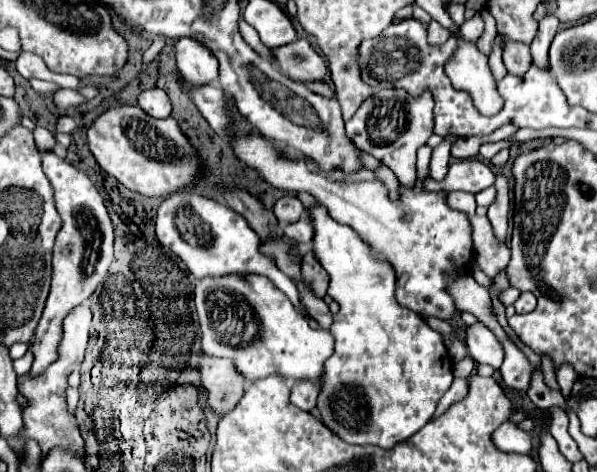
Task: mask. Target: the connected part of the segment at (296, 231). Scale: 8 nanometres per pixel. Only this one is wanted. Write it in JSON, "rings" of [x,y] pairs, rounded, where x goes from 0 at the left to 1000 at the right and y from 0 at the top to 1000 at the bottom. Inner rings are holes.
{"rings":[[[511,456],[497,472],[481,477],[474,494],[484,506],[491,506],[497,519],[504,519],[504,523],[518,523],[521,519],[521,506],[524,506],[524,481],[518,481],[518,464]]]}

